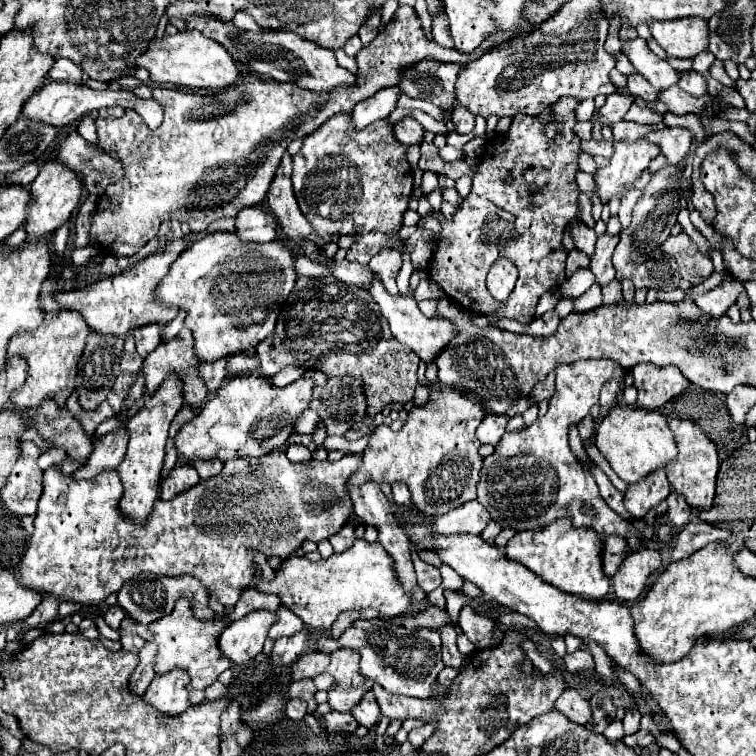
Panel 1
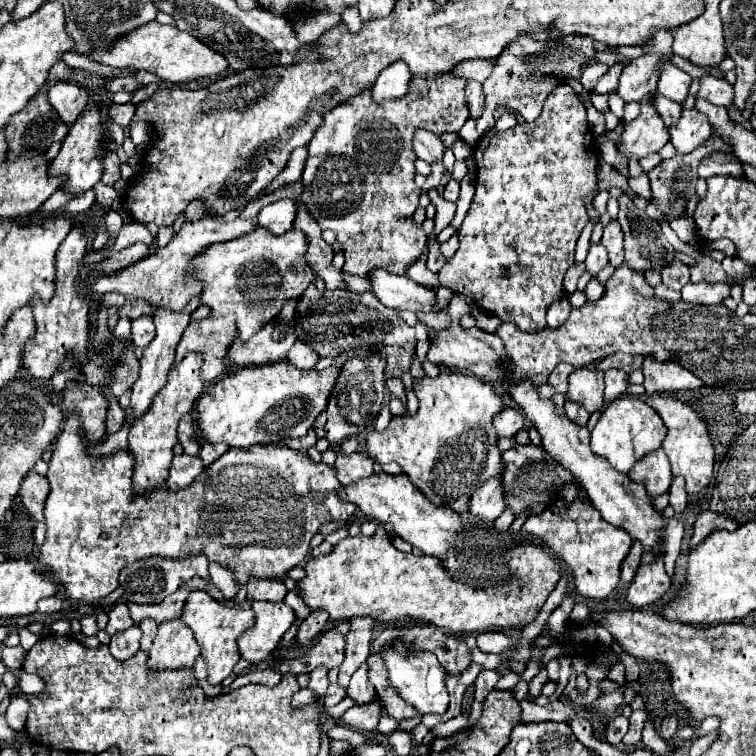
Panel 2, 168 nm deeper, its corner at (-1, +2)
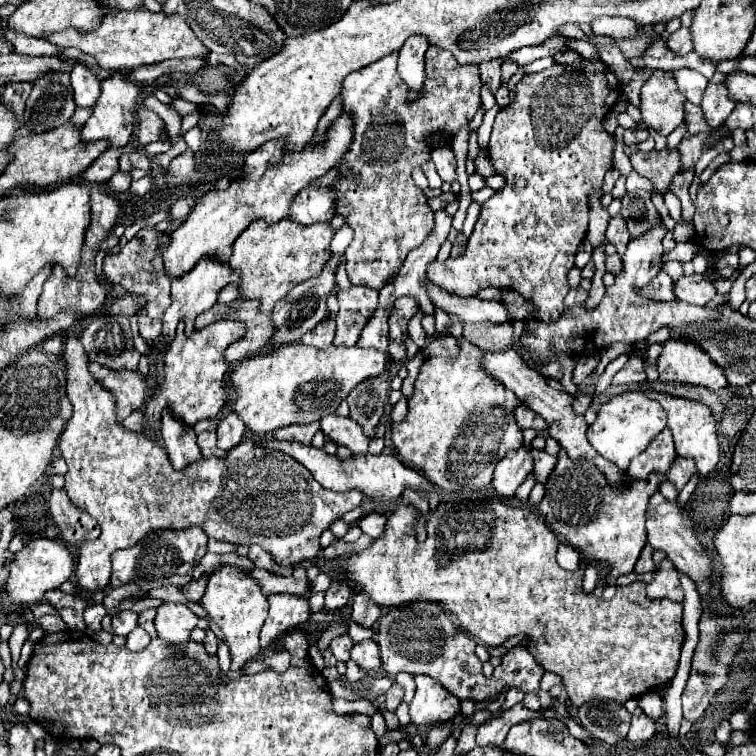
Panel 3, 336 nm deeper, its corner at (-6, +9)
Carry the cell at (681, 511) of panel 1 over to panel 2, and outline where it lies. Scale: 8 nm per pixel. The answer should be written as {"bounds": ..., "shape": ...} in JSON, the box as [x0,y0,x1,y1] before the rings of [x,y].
{"bounds":[669,477,687,513],"shape":[[[675,477],[669,487],[669,505],[675,509],[675,513],[683,513],[687,507],[687,493],[685,493],[685,479]]]}

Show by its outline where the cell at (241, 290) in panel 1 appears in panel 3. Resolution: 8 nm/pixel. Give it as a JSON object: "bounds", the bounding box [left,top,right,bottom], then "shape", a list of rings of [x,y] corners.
{"bounds":[232,218,334,312],"shape":[[[290,218],[280,220],[276,224],[266,224],[264,220],[256,220],[252,222],[252,226],[248,226],[248,230],[244,230],[236,242],[234,242],[234,252],[232,252],[232,266],[236,266],[236,270],[240,270],[240,294],[244,298],[256,298],[260,300],[260,312],[270,312],[274,308],[274,304],[278,300],[282,300],[292,286],[320,274],[324,262],[330,258],[330,240],[334,236],[332,224],[324,222],[324,224],[298,224]]]}

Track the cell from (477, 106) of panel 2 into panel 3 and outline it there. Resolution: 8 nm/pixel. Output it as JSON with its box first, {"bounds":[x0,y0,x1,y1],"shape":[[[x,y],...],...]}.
{"bounds":[480,60,502,92],"shape":[[[488,60],[488,62],[480,64],[480,78],[490,86],[492,92],[496,92],[502,82],[500,66],[502,66],[502,60]]]}

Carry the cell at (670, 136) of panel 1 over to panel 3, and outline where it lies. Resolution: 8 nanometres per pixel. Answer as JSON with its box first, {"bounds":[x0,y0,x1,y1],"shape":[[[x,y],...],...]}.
{"bounds":[702,84,736,128],"shape":[[[708,84],[704,98],[702,98],[702,110],[706,114],[706,122],[712,128],[718,128],[720,124],[724,124],[724,120],[730,116],[730,112],[736,106],[736,100],[730,98],[726,84]]]}

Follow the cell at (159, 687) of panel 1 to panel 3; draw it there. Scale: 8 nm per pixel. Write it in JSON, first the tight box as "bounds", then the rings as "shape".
{"bounds":[156,602,198,642],"shape":[[[164,602],[156,608],[156,634],[166,642],[184,642],[190,638],[192,628],[196,626],[198,616],[184,604]]]}

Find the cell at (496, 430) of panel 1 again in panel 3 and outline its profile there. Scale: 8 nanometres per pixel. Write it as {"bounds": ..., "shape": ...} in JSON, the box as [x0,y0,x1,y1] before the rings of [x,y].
{"bounds":[516,406,546,430],"shape":[[[518,406],[516,408],[516,422],[518,422],[518,426],[524,430],[524,428],[538,428],[538,430],[542,430],[542,428],[546,428],[546,424],[540,424],[538,420],[540,420],[540,416],[534,412],[534,410],[530,410],[528,406]]]}

